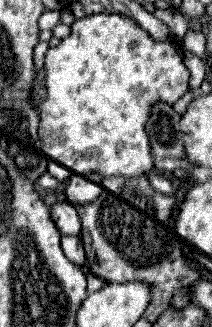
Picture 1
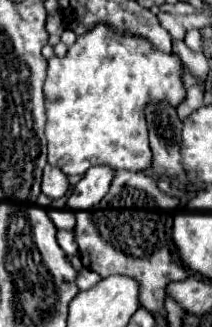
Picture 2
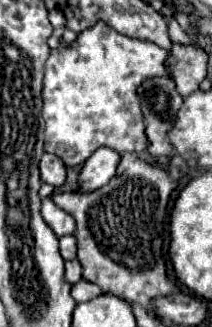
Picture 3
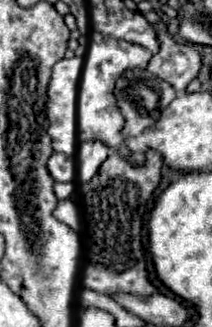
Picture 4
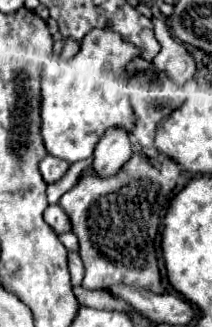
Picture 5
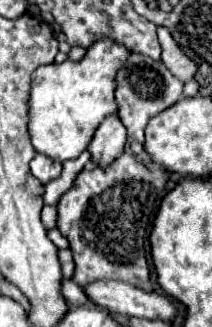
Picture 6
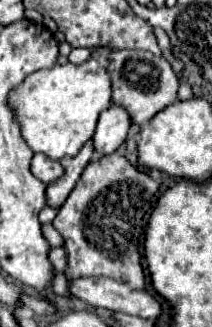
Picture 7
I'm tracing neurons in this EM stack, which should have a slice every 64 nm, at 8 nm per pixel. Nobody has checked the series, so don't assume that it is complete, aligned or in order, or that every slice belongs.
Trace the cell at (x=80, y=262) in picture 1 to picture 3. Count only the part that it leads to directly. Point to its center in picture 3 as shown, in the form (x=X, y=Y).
(x=68, y=244)

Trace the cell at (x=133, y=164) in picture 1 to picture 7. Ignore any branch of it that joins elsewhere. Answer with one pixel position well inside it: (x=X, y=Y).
(x=58, y=108)

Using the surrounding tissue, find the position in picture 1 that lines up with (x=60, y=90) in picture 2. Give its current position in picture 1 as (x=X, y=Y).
(x=56, y=86)

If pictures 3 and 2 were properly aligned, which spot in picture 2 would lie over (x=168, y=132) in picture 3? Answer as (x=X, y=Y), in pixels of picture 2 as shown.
(x=168, y=148)

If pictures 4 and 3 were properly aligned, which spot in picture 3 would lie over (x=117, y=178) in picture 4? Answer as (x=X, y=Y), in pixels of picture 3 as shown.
(x=134, y=177)

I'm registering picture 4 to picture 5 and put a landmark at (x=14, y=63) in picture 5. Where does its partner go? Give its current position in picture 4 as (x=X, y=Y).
(x=18, y=64)

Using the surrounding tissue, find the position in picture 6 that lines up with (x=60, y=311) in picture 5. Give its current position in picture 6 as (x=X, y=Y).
(x=55, y=310)

